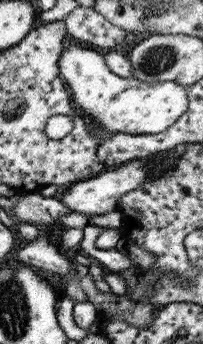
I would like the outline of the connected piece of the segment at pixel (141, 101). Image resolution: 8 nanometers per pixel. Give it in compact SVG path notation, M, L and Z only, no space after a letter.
M67 40L57 60L59 76L69 86L71 101L78 112L87 114L105 132L157 134L163 132L187 109L187 88L175 82L141 82L109 72L103 53Z

